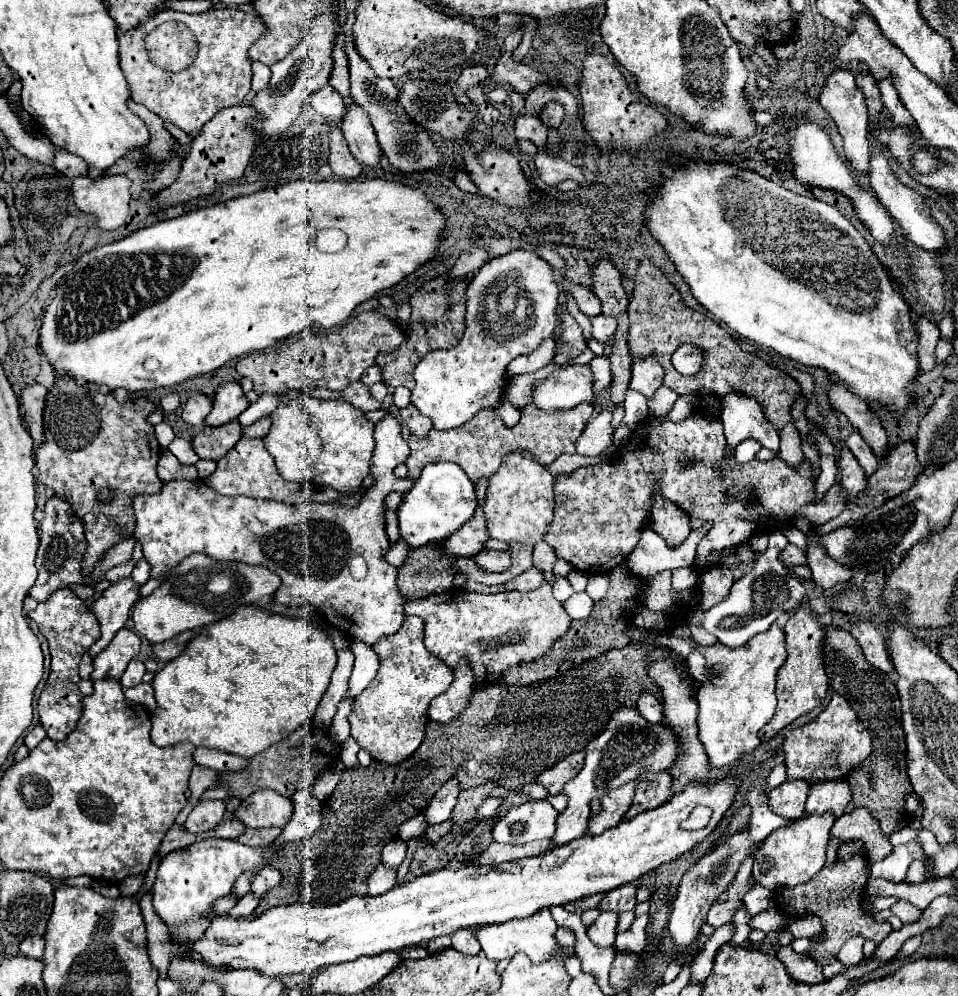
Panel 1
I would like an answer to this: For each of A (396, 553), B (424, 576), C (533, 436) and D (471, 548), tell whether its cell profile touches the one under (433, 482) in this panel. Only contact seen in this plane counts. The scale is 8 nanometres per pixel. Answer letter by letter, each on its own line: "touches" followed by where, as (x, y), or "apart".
A: touches (405, 541)
B: touches (425, 545)
C: touches (446, 460)
D: touches (461, 526)

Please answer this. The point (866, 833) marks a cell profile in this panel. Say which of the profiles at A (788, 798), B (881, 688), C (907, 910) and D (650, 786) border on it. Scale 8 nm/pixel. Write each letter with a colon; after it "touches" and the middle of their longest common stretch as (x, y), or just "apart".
A: apart
B: touches (875, 819)
C: apart
D: apart

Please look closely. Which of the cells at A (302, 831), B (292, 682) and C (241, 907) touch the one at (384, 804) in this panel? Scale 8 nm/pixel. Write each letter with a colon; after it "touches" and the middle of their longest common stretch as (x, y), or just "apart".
A: touches (313, 832)
B: apart
C: touches (256, 907)

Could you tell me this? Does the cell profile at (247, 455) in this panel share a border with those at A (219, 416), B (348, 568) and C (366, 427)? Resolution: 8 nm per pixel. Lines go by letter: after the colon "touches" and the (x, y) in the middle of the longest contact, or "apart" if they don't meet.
A: apart
B: touches (251, 497)
C: touches (276, 467)

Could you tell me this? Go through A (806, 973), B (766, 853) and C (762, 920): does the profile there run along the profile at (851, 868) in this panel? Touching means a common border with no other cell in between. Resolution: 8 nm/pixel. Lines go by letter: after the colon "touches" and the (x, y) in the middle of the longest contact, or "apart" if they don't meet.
A: touches (816, 958)
B: touches (800, 883)
C: touches (781, 911)

